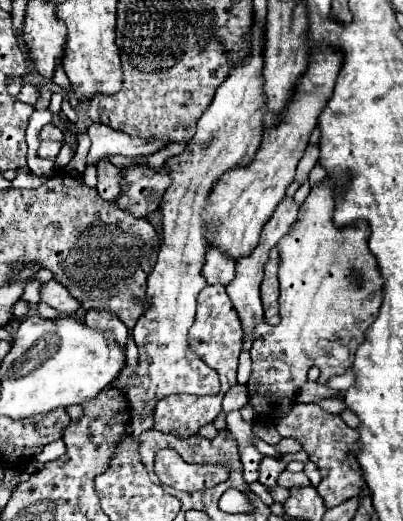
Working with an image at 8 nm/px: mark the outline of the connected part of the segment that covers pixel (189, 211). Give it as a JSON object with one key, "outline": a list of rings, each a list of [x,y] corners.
{"outline":[[[254,20],[250,28],[250,58],[236,66],[226,82],[216,90],[212,104],[198,120],[198,130],[182,156],[166,162],[172,184],[164,194],[162,212],[162,246],[158,262],[148,276],[148,310],[136,322],[132,336],[140,352],[138,368],[128,382],[128,402],[132,410],[146,418],[156,410],[158,400],[170,394],[216,395],[220,392],[218,374],[208,368],[190,348],[188,330],[194,324],[196,296],[206,286],[200,276],[204,256],[208,250],[206,224],[202,220],[204,204],[212,184],[238,164],[248,164],[262,140],[262,66],[264,66],[264,28]]]}

